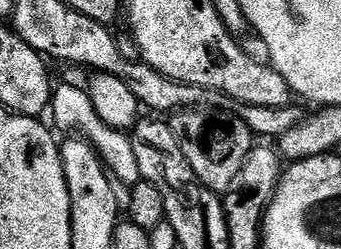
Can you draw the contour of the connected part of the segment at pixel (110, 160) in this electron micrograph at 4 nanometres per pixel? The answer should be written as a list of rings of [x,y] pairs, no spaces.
[[[57,84],[53,90],[50,117],[54,119],[55,130],[62,133],[74,133],[76,131],[84,133],[89,140],[89,146],[97,151],[98,156],[103,162],[109,176],[115,183],[114,189],[116,199],[118,199],[119,209],[122,213],[130,213],[134,209],[135,195],[133,187],[142,181],[140,175],[140,161],[138,155],[130,143],[130,137],[121,131],[108,128],[106,123],[98,117],[92,101],[93,96],[70,84]]]

